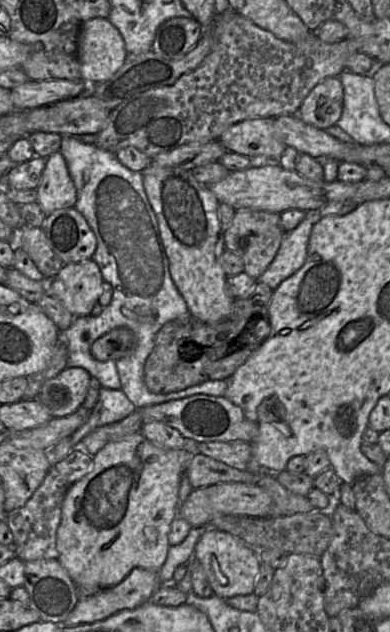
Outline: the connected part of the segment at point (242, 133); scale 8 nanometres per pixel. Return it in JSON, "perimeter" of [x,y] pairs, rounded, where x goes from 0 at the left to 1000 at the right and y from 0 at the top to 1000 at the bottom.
{"perimeter":[[[703,187],[633,188],[590,199],[559,223],[582,241],[656,256],[713,256],[738,234],[708,218]]]}

